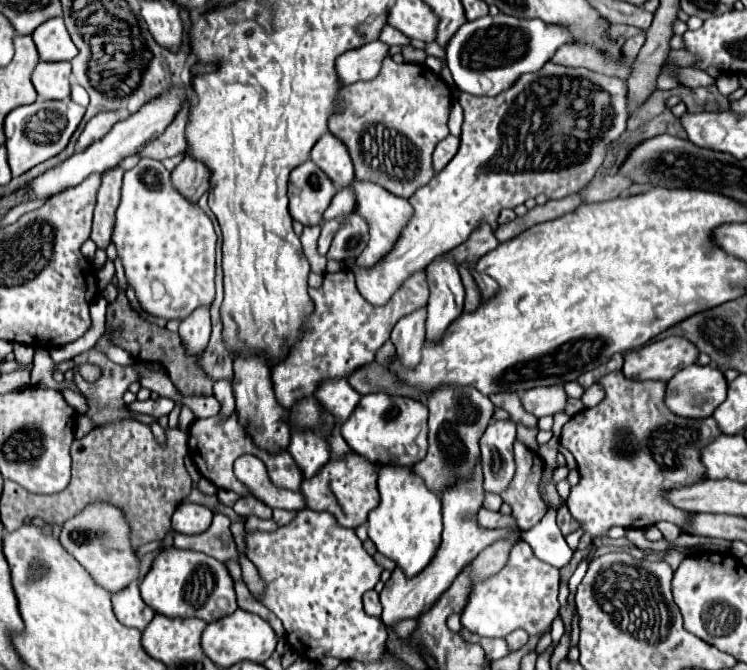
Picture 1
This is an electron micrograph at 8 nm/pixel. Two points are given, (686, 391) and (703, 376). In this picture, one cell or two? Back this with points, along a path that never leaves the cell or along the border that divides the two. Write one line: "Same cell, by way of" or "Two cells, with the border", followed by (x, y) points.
Same cell, by way of (694, 384)

